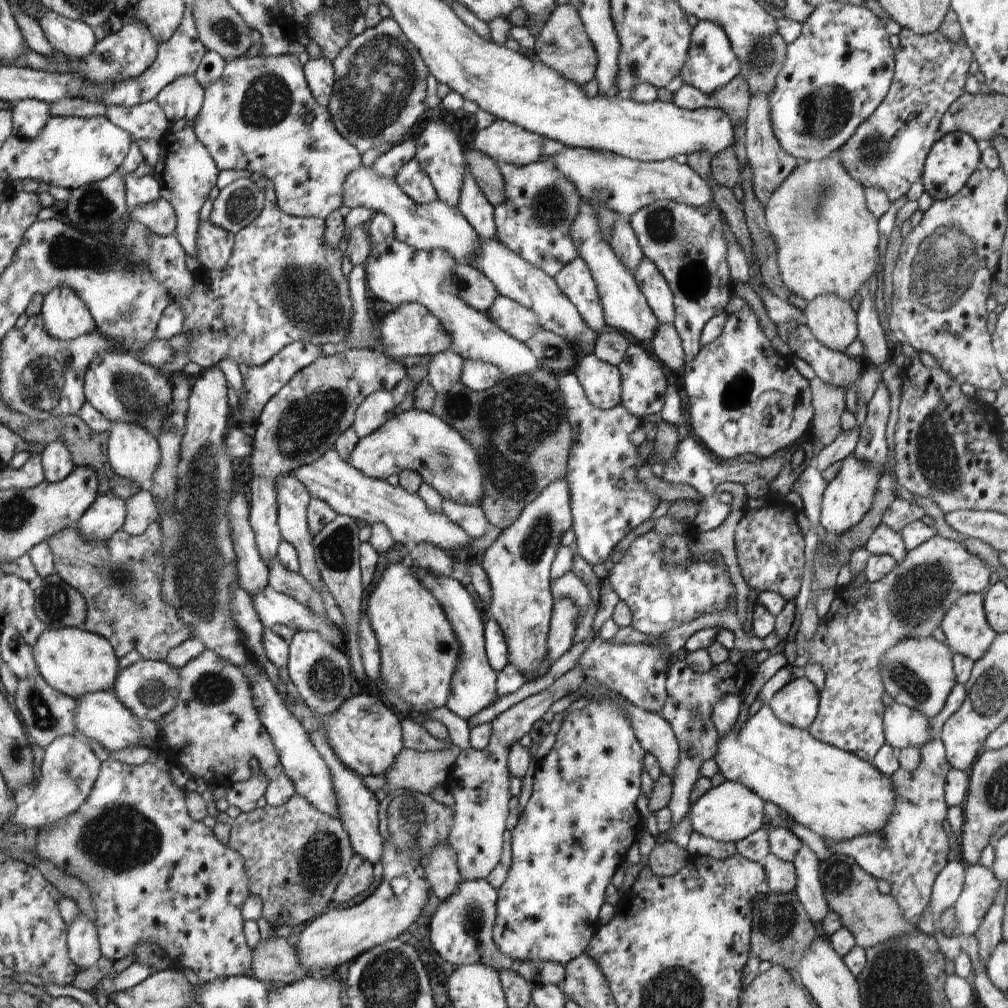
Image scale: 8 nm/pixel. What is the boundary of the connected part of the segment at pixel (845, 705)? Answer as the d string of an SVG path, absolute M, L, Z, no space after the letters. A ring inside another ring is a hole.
M936 534L914 550L908 551L904 560L896 564L881 580L877 582L866 580L862 586L856 588L854 582L858 575L854 574L850 584L836 588L836 596L828 614L819 620L818 629L807 641L805 649L809 654L808 663L820 664L826 678L823 690L819 690L820 700L816 720L808 729L812 737L872 764L878 750L887 744L884 736L886 706L882 700L885 689L880 674L882 670L880 658L900 640L932 637L933 631L942 624L948 608L952 608L960 596L986 592L991 574L992 569L988 568L978 556L968 552L962 543Z

